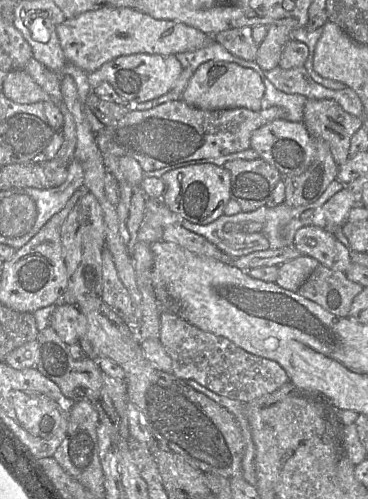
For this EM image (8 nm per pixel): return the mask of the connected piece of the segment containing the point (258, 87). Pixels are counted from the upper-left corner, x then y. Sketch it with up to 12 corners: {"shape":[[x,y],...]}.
{"shape":[[210,60],[181,100],[203,110],[262,110],[256,71]]}

